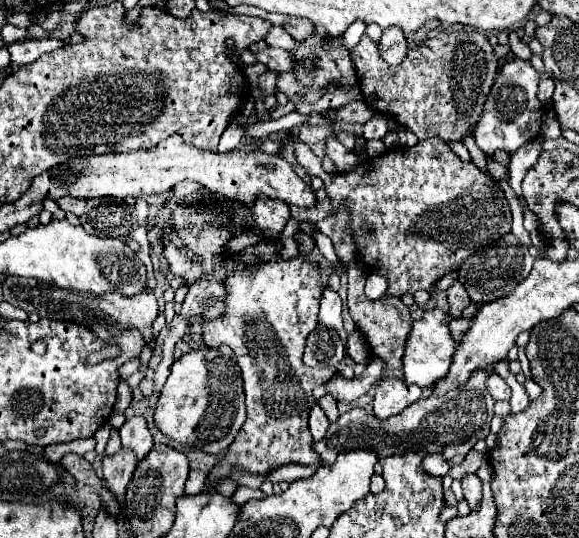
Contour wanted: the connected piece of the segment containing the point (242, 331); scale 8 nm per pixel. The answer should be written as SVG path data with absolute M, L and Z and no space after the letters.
M293 257L293 259L287 259L287 261L283 261L283 259L279 259L279 261L271 261L271 263L259 263L259 265L251 265L251 267L239 267L239 271L235 271L235 273L231 273L231 277L227 279L227 287L229 287L229 293L227 293L227 311L225 311L225 315L221 315L219 319L207 319L207 321L203 321L201 325L203 325L203 341L207 343L207 347L221 347L221 345L227 345L227 347L231 347L233 349L233 353L235 353L235 357L237 357L237 365L239 365L239 369L243 371L243 389L245 389L245 405L247 405L247 419L245 419L245 423L243 423L243 427L241 427L241 431L237 433L237 437L233 439L233 443L227 447L227 451L225 451L225 457L211 469L211 473L207 475L207 481L205 481L205 491L211 491L211 493L217 493L217 485L221 483L221 481L225 481L225 479L229 479L231 477L231 471L233 469L237 469L237 471L247 471L247 473L251 473L251 475L269 475L273 469L277 469L277 467L283 467L283 465L295 465L295 463L299 463L299 465L315 465L315 467L319 467L321 465L321 455L313 449L313 439L311 439L311 435L309 435L309 411L311 411L311 407L315 405L315 397L313 397L313 387L315 385L321 385L321 383L325 383L327 379L331 379L333 377L333 373L337 371L337 369L311 369L311 367L307 367L303 361L301 361L301 357L303 357L303 347L305 347L305 339L307 339L307 335L315 329L315 325L319 323L317 321L317 313L319 313L319 301L321 301L321 293L323 293L323 281L321 281L321 277L319 277L319 267L317 265L313 265L313 263L309 263L305 257Z

